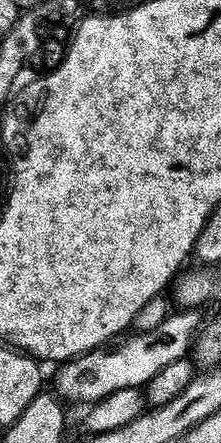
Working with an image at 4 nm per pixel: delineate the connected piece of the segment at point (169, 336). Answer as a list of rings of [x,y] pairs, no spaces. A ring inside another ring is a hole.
[[[186,310],[178,315],[182,316],[170,316],[167,320],[159,322],[156,328],[155,358],[142,356],[137,338],[134,334],[127,335],[109,346],[100,347],[95,352],[87,352],[76,360],[67,361],[56,378],[57,395],[67,403],[70,401],[74,404],[93,406],[99,401],[108,399],[117,391],[129,388],[143,389],[166,366],[170,366],[178,359],[189,357],[195,347],[196,337],[203,327],[202,320],[198,317],[199,313]]]

